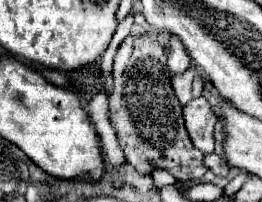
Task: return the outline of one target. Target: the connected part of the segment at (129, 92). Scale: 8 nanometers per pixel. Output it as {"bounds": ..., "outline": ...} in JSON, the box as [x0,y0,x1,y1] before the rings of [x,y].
{"bounds":[110,36,206,182],"outline":[[[126,36],[114,58],[114,94],[110,96],[110,120],[116,130],[126,162],[142,174],[162,168],[182,182],[206,174],[204,154],[194,148],[182,118],[180,102],[172,92],[172,74],[168,72],[166,52],[154,36]]]}

